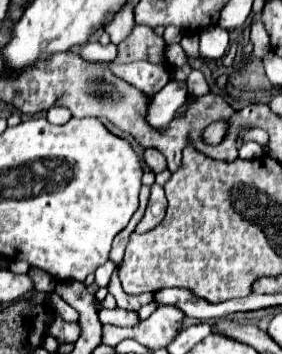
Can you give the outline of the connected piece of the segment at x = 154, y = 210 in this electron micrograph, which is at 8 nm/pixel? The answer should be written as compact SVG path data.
M152 185L150 187L150 199L148 199L148 207L146 213L142 217L142 221L136 225L136 233L146 233L150 229L154 229L166 215L166 195L164 189L160 185Z

